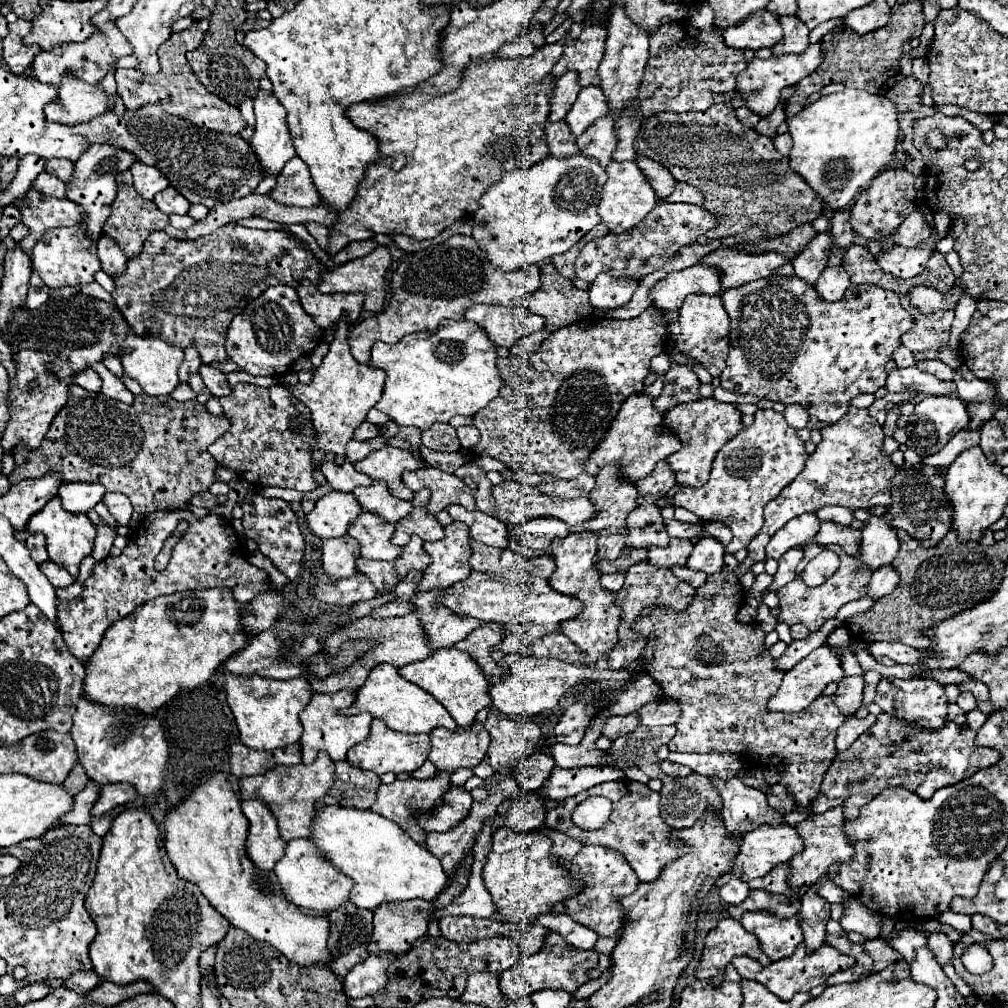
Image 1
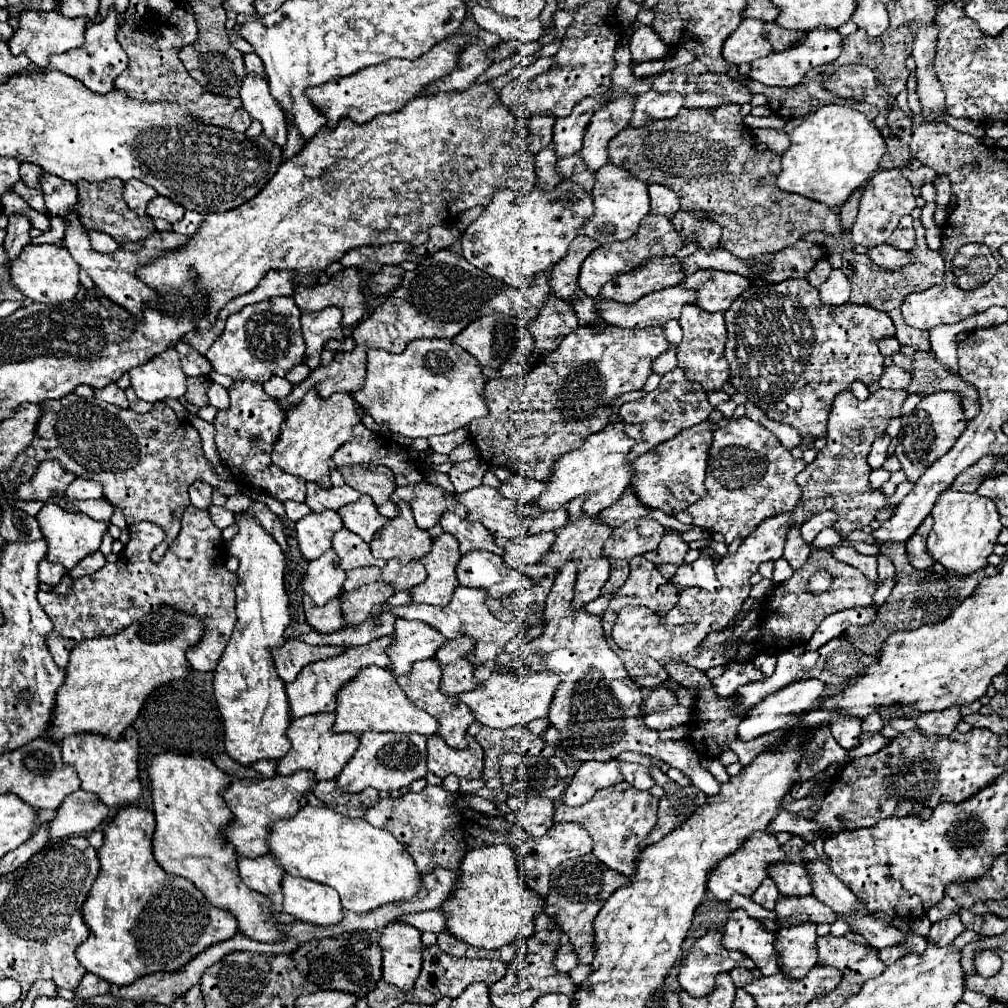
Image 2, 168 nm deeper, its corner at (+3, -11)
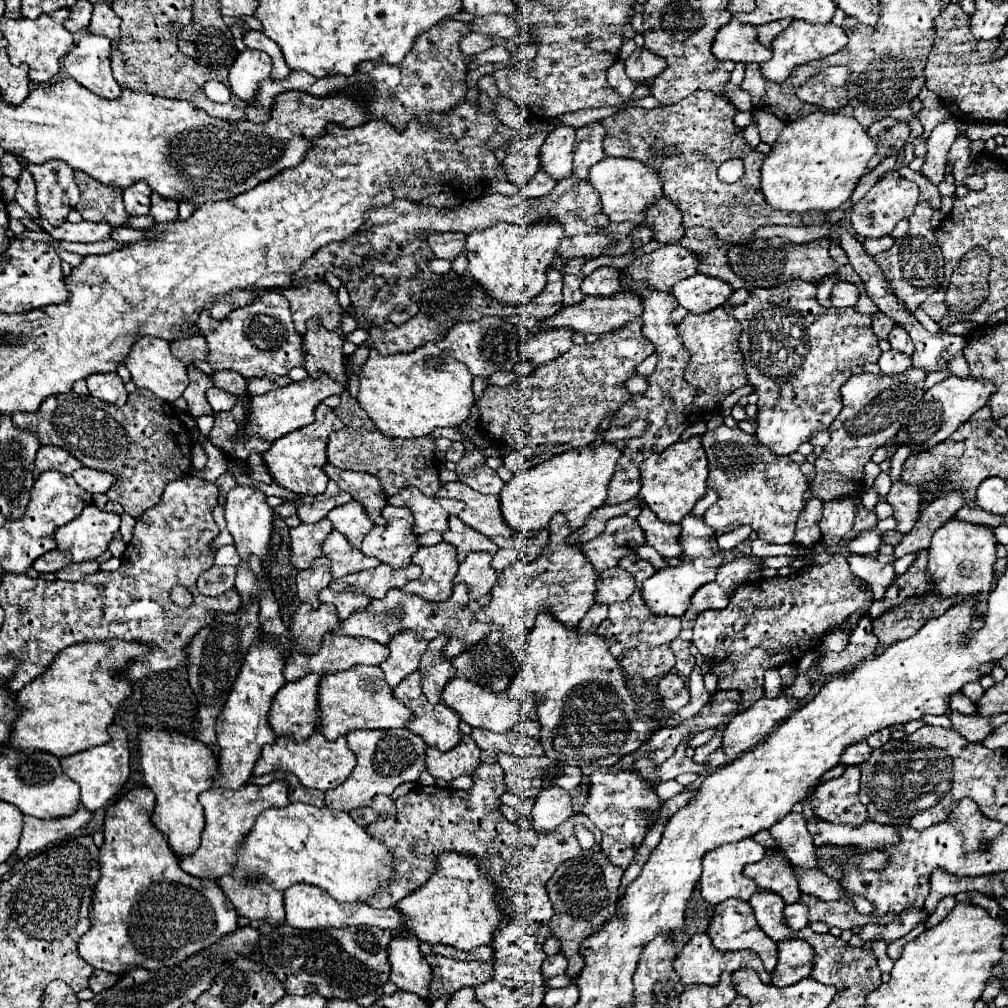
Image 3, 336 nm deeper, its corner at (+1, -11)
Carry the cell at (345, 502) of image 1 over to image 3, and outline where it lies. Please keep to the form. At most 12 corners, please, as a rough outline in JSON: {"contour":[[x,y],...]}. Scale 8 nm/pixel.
{"contour":[[330,519],[290,529],[290,561],[308,569],[322,557]]}

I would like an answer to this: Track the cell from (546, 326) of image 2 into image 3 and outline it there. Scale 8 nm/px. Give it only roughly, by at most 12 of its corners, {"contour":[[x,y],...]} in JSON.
{"contour":[[546,329],[522,347],[522,359],[548,363],[572,347],[572,329]]}

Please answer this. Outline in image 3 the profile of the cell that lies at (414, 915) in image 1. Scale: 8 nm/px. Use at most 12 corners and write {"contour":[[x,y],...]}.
{"contour":[[412,933],[388,945],[390,983],[426,999],[432,969]]}

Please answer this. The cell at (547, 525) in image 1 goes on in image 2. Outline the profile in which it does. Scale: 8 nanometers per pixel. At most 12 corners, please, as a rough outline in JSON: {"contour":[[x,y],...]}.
{"contour":[[554,532],[498,539],[504,565],[524,571],[552,547]]}

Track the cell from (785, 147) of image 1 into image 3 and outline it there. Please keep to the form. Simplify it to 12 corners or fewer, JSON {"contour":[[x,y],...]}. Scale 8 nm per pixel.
{"contour":[[754,109],[760,139],[774,147],[786,127],[776,115]]}

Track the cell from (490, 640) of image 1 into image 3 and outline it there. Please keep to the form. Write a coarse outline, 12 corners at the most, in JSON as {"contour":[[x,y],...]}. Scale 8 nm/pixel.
{"contour":[[446,635],[430,641],[422,655],[422,691],[438,703],[446,683],[456,677],[452,661],[442,657]]}

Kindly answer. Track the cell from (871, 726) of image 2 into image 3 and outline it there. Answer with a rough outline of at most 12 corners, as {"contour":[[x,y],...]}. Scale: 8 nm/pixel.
{"contour":[[890,729],[872,733],[866,741],[872,749],[882,747],[890,739]]}

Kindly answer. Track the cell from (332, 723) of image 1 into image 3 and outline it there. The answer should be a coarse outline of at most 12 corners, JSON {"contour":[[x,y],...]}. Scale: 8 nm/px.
{"contour":[[316,729],[306,741],[278,737],[254,775],[280,769],[304,787],[344,783],[356,757],[348,741]]}

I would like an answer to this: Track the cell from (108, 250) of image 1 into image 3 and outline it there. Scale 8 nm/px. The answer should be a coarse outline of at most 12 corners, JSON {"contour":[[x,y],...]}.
{"contour":[[108,223],[46,225],[44,231],[60,241],[94,243],[110,239]]}

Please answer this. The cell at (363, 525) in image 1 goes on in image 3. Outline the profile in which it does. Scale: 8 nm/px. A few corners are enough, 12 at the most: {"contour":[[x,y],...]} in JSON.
{"contour":[[332,531],[324,555],[332,559],[332,577],[340,579],[378,567],[380,561],[354,549]]}

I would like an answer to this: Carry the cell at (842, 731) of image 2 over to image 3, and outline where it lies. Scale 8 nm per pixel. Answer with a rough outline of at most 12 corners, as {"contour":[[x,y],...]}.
{"contour":[[860,741],[844,749],[844,765],[860,765],[870,757],[872,749]]}

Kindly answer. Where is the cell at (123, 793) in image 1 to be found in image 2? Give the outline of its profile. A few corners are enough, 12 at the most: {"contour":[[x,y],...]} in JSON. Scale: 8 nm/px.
{"contour":[[74,791],[56,809],[48,839],[94,831],[108,807]]}

